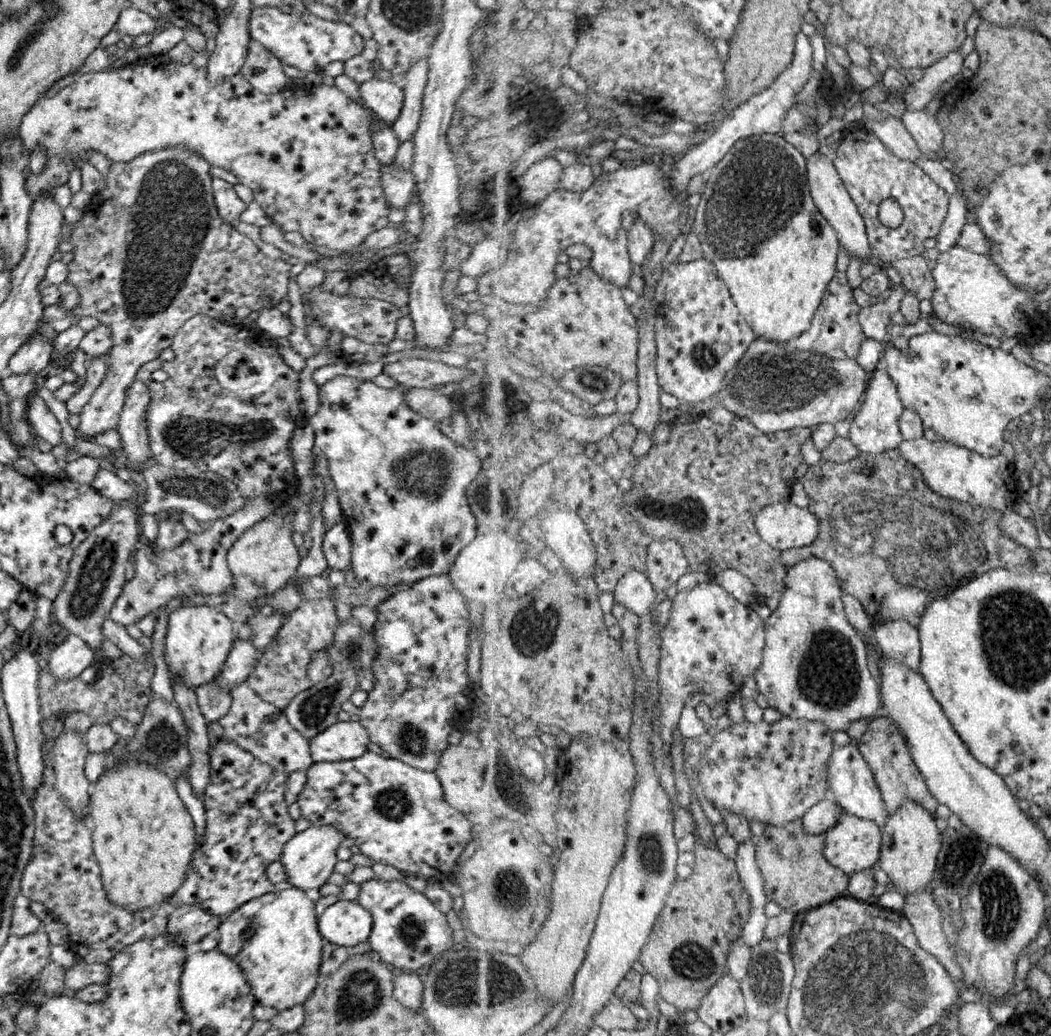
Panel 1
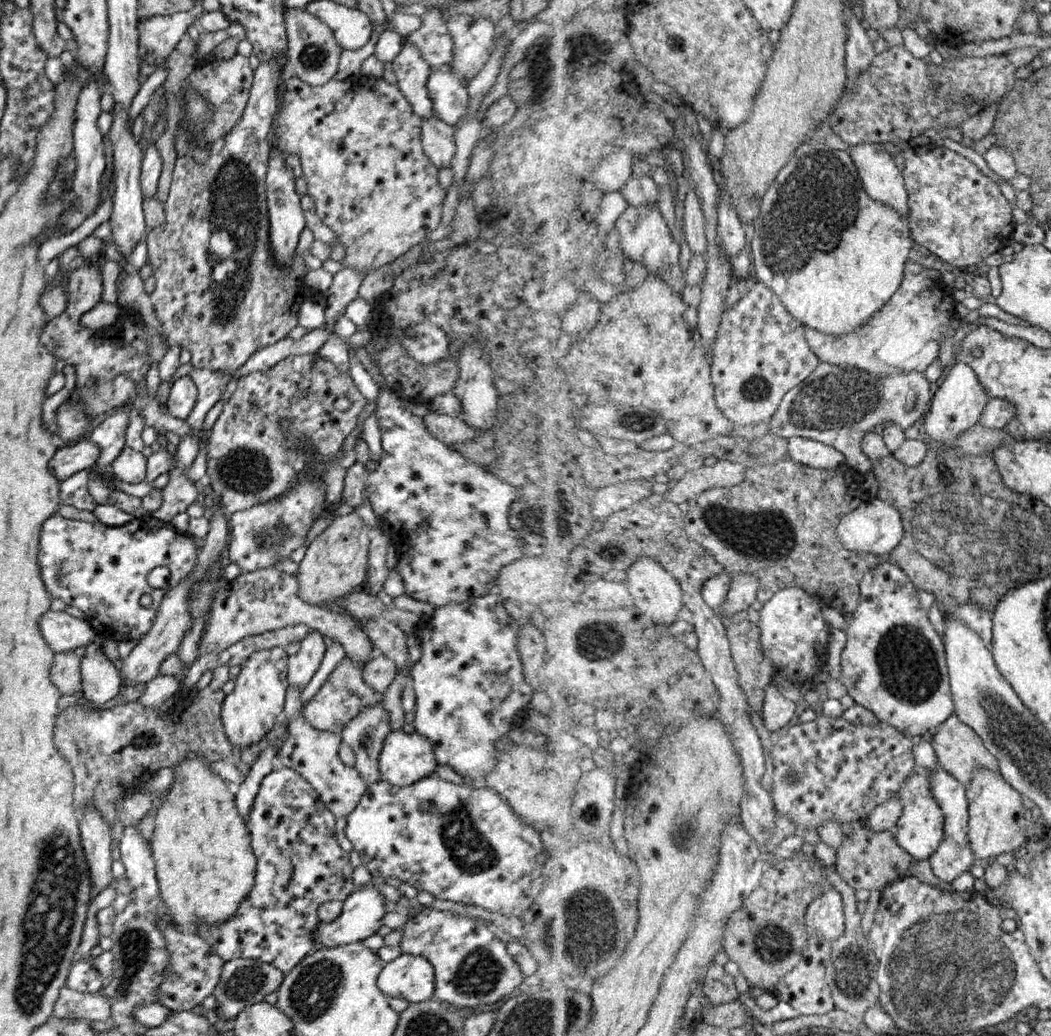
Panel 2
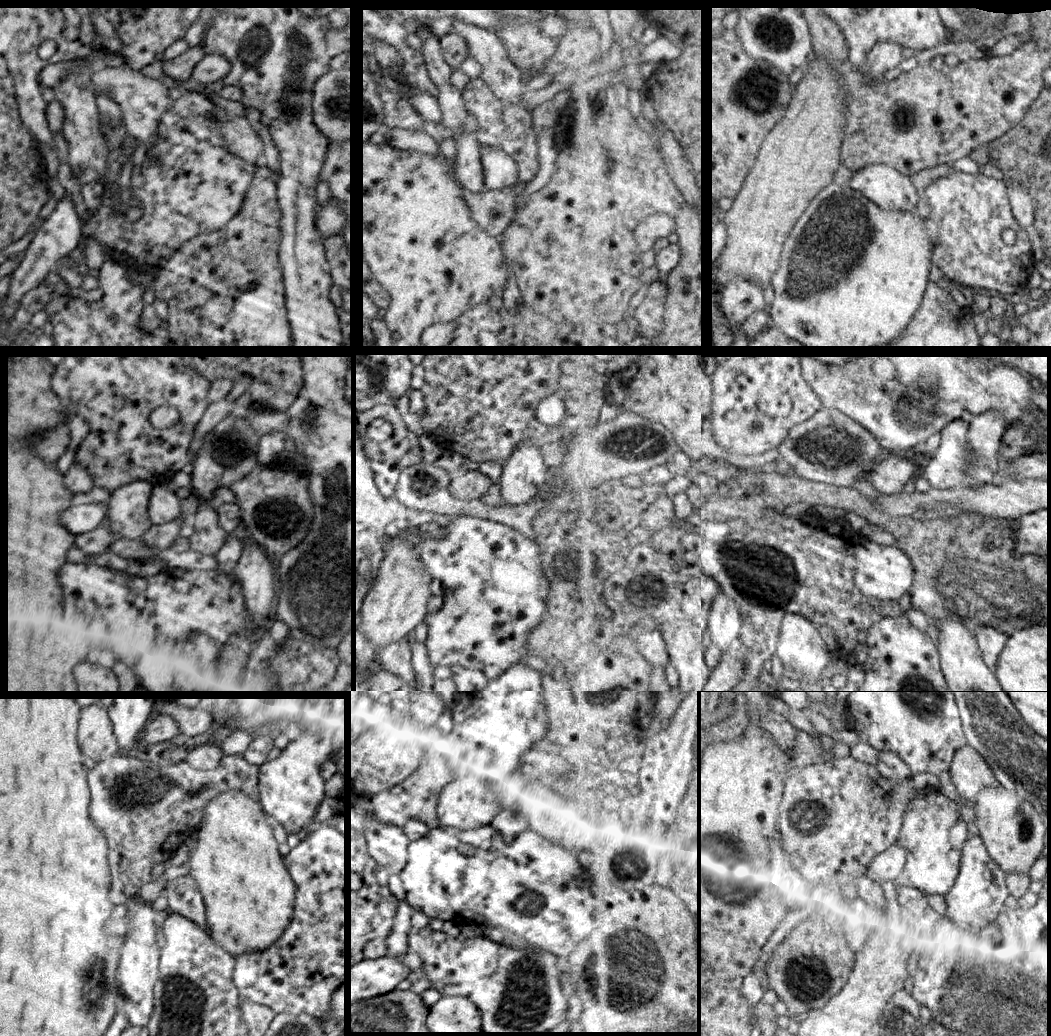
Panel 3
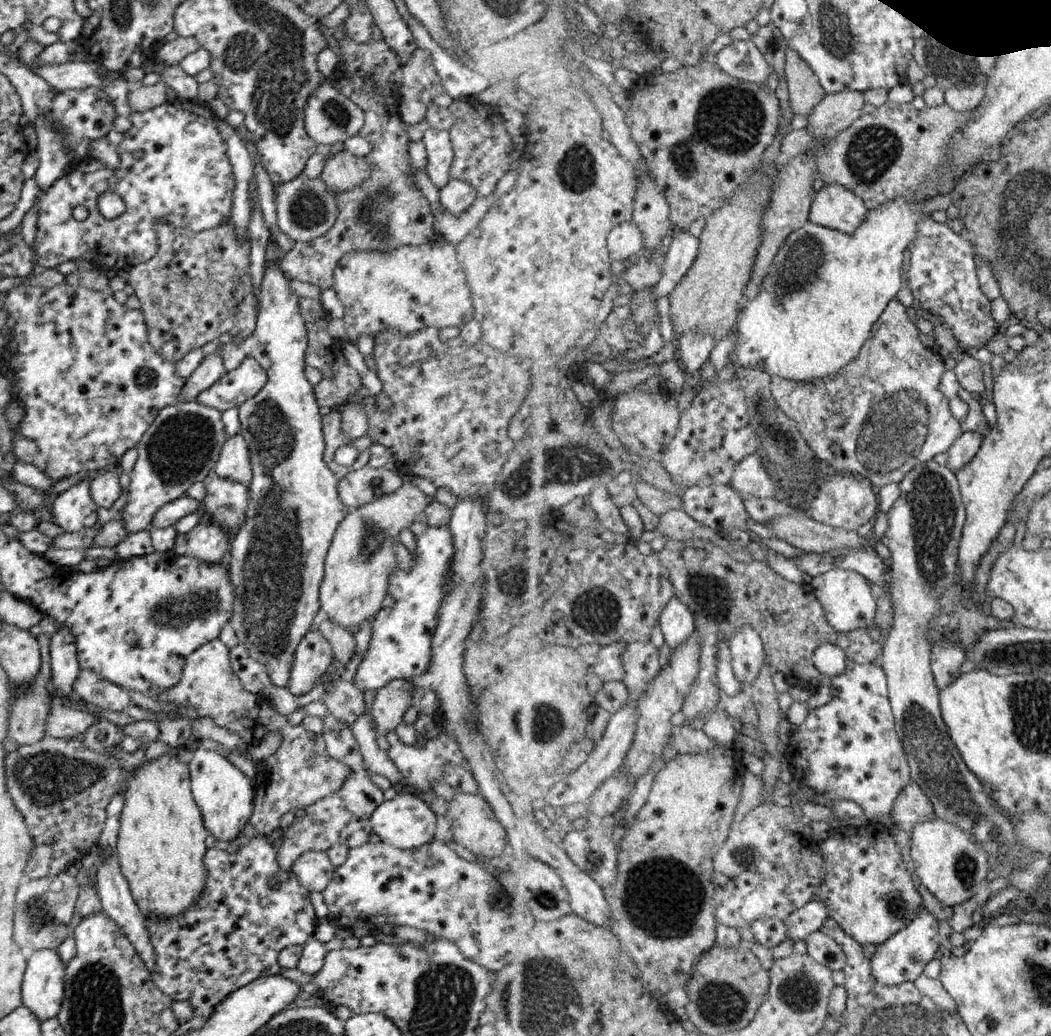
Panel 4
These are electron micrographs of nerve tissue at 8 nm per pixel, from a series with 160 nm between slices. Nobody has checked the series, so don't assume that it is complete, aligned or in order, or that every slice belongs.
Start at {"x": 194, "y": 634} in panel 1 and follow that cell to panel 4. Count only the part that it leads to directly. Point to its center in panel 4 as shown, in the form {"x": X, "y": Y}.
{"x": 225, "y": 797}

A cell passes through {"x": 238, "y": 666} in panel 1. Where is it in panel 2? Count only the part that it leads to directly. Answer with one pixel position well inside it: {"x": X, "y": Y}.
{"x": 301, "y": 667}

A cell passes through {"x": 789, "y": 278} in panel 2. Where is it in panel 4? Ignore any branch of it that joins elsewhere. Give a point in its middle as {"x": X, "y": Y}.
{"x": 826, "y": 290}

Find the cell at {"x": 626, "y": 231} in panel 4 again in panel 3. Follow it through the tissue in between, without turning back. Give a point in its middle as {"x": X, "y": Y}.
{"x": 659, "y": 225}

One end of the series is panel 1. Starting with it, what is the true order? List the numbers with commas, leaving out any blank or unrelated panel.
1, 2, 3, 4

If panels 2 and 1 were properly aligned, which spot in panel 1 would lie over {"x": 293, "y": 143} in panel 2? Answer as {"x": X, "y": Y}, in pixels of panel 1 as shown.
{"x": 238, "y": 146}

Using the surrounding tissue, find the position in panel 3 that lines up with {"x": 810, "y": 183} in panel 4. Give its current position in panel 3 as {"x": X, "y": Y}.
{"x": 843, "y": 148}

